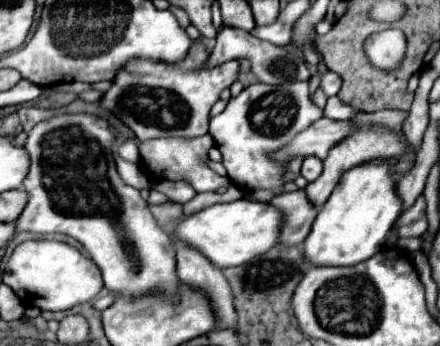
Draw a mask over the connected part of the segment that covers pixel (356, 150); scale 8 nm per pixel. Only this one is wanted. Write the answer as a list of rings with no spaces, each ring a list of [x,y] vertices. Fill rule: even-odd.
[[[363,112],[363,114],[357,114],[353,118],[353,122],[357,122],[363,128],[359,130],[359,134],[349,136],[347,140],[343,140],[343,144],[337,144],[329,152],[327,160],[323,160],[323,172],[321,172],[321,176],[315,182],[309,182],[307,188],[305,188],[307,200],[315,208],[321,208],[325,204],[325,200],[331,196],[333,188],[337,186],[341,174],[347,172],[349,168],[361,166],[361,164],[371,162],[371,160],[389,160],[393,156],[403,154],[403,150],[405,150],[405,136],[401,132],[401,122],[405,120],[405,116],[407,116],[407,112],[375,112],[375,114],[365,114]],[[371,124],[377,124],[379,128],[367,128]]]

